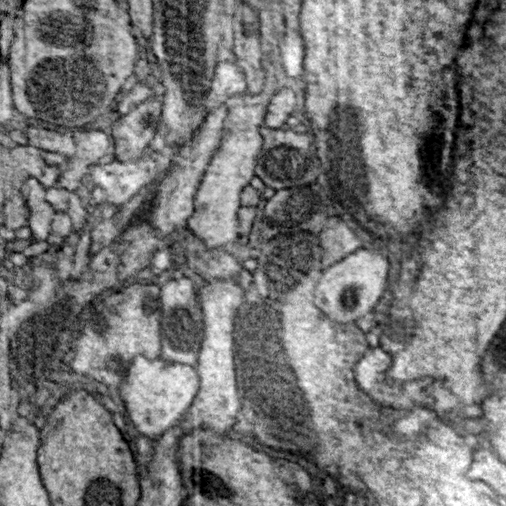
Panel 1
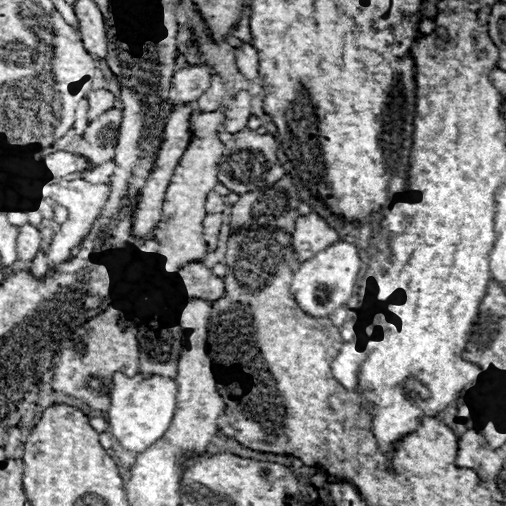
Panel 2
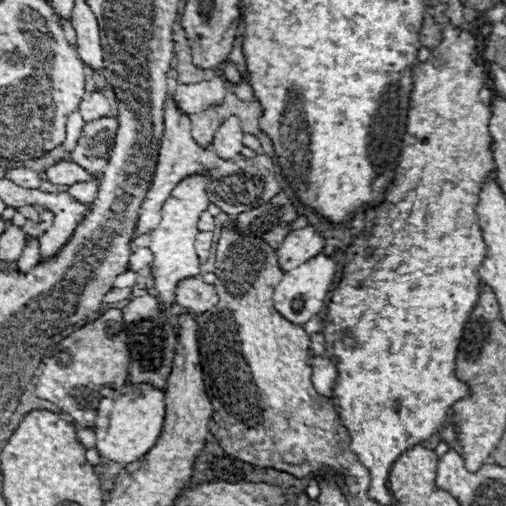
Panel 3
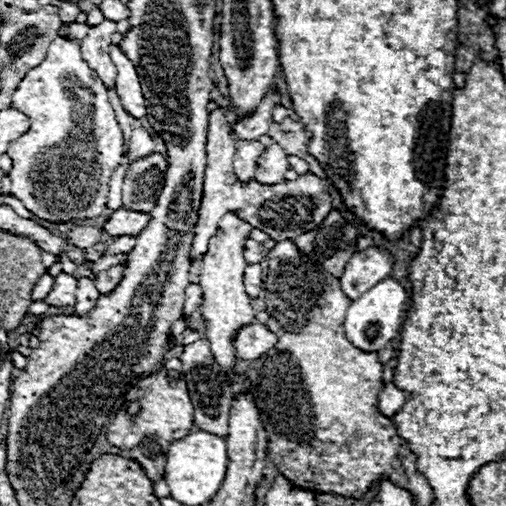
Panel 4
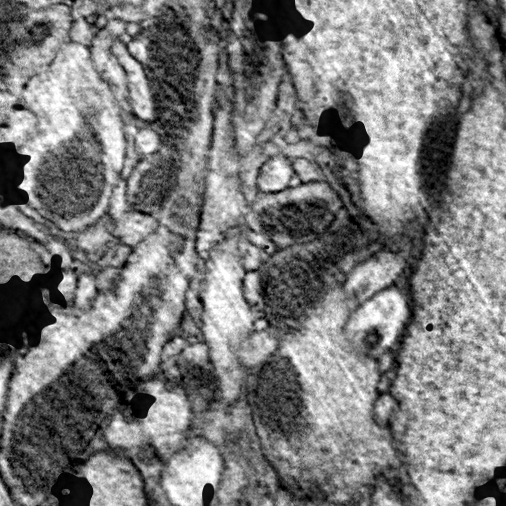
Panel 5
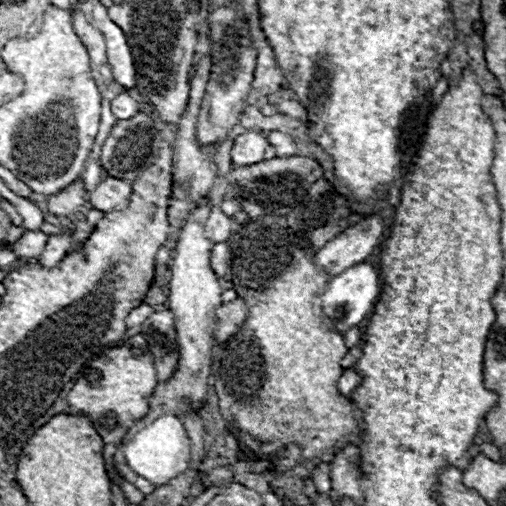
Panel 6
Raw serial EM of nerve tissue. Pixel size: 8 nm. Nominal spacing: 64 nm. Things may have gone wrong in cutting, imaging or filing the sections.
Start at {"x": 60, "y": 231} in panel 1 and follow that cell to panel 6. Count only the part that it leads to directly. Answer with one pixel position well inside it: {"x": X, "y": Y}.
{"x": 30, "y": 245}

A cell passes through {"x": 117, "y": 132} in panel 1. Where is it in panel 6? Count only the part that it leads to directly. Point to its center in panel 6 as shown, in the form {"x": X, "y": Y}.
{"x": 134, "y": 143}

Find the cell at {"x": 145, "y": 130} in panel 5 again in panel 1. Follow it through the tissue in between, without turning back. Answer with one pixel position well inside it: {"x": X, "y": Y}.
{"x": 142, "y": 91}

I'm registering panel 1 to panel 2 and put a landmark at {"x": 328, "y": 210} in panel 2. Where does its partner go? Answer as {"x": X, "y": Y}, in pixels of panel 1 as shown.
{"x": 362, "y": 212}

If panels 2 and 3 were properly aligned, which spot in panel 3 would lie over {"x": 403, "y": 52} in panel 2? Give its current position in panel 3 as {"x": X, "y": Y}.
{"x": 399, "y": 71}

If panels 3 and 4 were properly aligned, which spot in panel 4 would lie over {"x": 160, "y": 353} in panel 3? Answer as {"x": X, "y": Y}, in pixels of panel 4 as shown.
{"x": 217, "y": 400}

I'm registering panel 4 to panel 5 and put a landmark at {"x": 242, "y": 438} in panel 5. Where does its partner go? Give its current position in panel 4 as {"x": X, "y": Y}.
{"x": 247, "y": 432}

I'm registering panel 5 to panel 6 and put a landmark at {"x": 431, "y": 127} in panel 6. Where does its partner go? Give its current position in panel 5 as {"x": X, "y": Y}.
{"x": 455, "y": 147}

